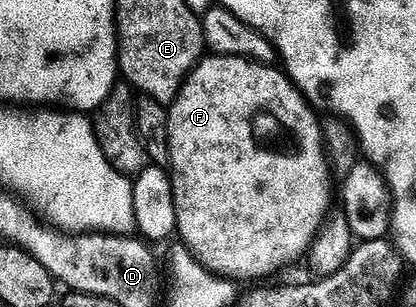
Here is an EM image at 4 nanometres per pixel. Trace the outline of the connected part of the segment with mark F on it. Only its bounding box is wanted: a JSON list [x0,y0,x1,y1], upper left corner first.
[168,56,327,279]

